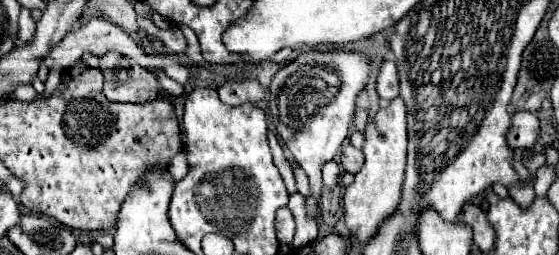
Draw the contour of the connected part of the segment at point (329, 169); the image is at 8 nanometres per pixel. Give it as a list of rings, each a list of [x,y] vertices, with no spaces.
[[[332,160],[332,162],[326,162],[322,168],[323,183],[332,188],[338,180],[340,180],[340,168],[338,164]]]

